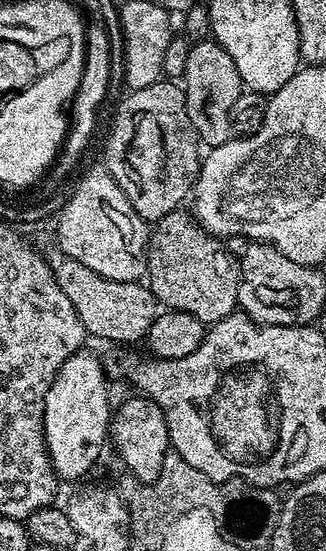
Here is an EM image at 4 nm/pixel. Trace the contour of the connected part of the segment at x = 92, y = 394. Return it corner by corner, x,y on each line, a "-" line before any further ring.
89,349
76,351
54,377
44,402
44,440
52,468
61,480
80,479
100,459
109,442
108,425
113,404
108,404
108,379
100,359

